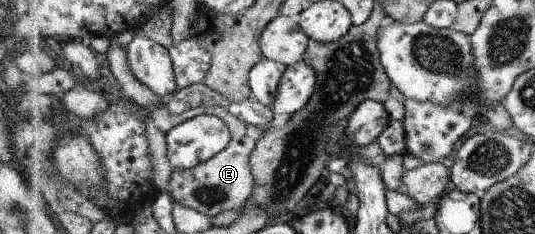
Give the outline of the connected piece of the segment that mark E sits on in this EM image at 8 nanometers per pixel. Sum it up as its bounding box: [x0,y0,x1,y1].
[149,105,266,217]

